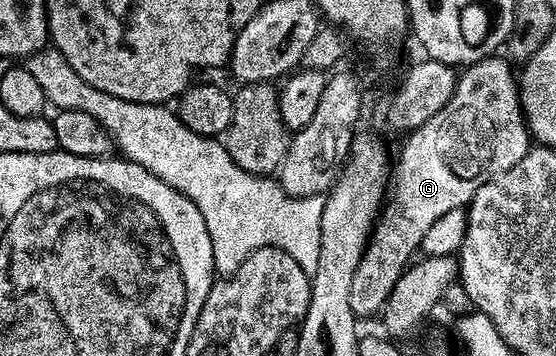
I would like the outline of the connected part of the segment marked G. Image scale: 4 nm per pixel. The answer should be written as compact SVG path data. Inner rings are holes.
M499 57L483 58L480 62L466 67L456 77L455 91L449 104L445 104L445 108L441 108L437 116L425 120L421 128L410 131L402 139L404 142L399 150L399 160L393 164L389 193L349 284L349 308L356 319L371 318L374 314L376 317L383 310L397 280L411 266L416 257L414 254L420 253L423 237L441 216L447 215L453 209L470 206L481 184L493 180L493 176L501 176L501 172L509 172L509 168L513 168L513 164L517 164L517 160L524 158L527 151L532 149L533 139L519 103L516 71L511 71L512 63L506 57Z

